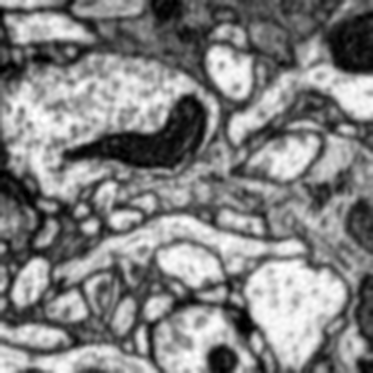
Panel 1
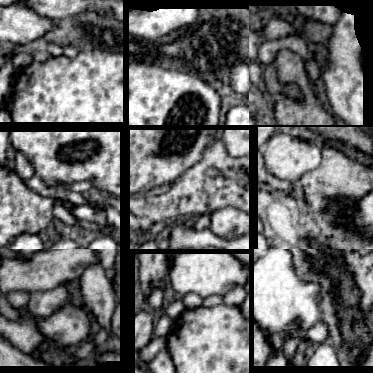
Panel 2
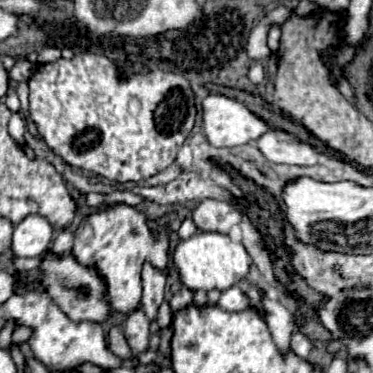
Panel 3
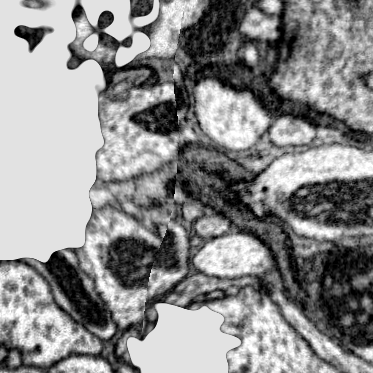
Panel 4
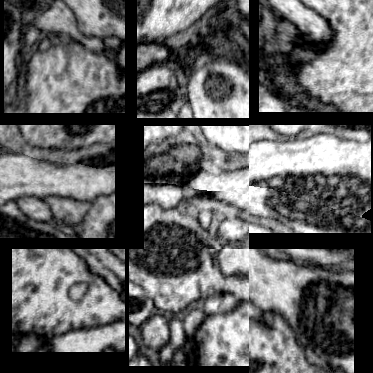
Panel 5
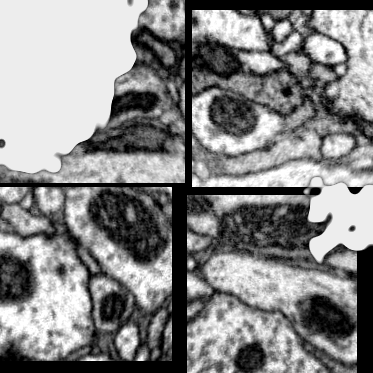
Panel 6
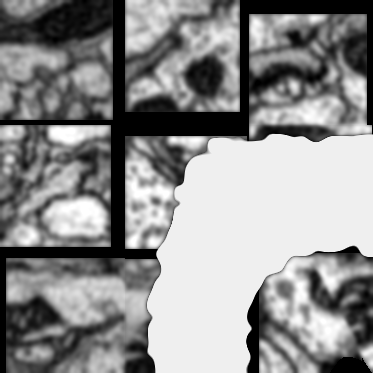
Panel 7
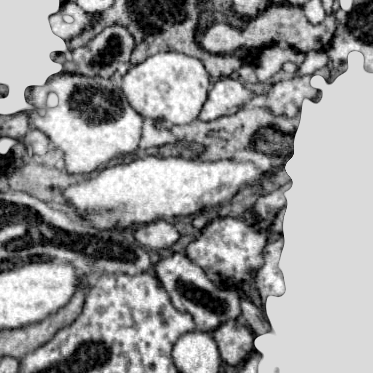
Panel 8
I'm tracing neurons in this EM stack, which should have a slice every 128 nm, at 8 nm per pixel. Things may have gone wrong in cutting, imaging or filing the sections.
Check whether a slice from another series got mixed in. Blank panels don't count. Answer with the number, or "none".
none

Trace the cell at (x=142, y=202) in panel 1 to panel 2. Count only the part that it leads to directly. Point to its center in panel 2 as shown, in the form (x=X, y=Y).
(x=86, y=214)

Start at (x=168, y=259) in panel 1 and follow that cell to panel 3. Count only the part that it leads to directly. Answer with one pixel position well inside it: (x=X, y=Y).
(x=208, y=260)

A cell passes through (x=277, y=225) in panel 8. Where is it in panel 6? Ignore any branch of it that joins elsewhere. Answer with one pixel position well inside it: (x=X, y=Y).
(x=50, y=198)

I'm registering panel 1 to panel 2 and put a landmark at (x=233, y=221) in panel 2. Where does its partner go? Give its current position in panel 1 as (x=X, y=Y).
(x=227, y=223)

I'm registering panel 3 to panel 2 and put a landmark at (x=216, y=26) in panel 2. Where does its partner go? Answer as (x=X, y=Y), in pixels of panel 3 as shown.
(x=205, y=22)

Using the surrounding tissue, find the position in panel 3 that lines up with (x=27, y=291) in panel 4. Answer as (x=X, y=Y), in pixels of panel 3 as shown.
(x=23, y=292)

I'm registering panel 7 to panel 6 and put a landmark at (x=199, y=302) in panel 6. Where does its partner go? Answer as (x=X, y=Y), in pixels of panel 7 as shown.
(x=152, y=166)

